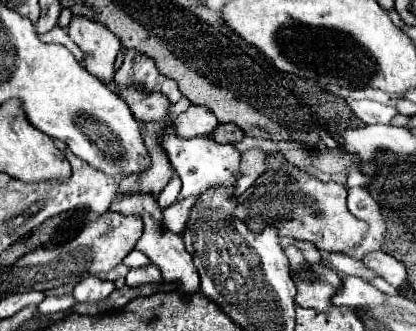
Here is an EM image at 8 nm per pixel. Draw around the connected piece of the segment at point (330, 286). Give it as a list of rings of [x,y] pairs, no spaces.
[[[293,240],[293,244],[287,244],[283,250],[289,258],[291,278],[297,286],[297,306],[315,308],[321,312],[329,310],[331,308],[331,296],[337,292],[337,288],[341,288],[339,274],[335,274],[335,270],[319,264],[321,252],[313,244],[299,242],[299,240],[297,242]]]

